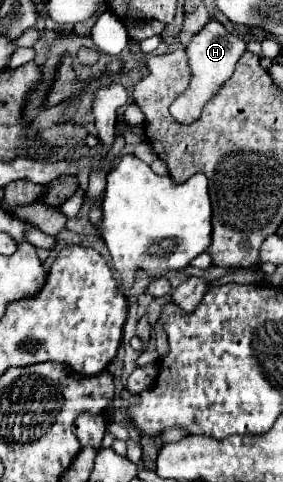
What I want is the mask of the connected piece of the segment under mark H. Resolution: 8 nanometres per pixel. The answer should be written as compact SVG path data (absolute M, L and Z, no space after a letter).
M211 19L187 45L187 57L189 57L189 67L191 67L191 83L189 91L179 95L173 105L171 105L171 115L183 123L189 125L199 119L203 105L223 87L223 83L233 75L235 63L239 61L239 55L243 55L247 49L247 43L243 39L237 39L233 33L229 33L219 21Z

